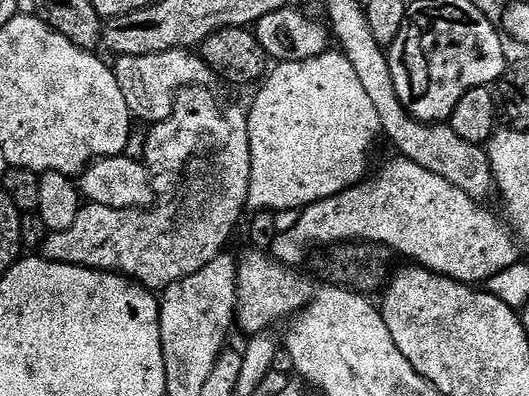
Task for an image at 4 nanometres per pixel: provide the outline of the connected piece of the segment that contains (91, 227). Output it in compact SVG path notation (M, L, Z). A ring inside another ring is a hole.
M188 86L175 99L172 115L155 123L148 134L148 147L143 161L152 171L157 199L147 208L119 210L105 206L85 205L78 220L66 232L49 233L43 257L52 262L85 266L91 270L107 270L139 282L153 292L163 292L170 284L178 284L186 276L194 276L206 264L225 253L236 225L245 217L250 192L250 128L245 107L235 106L219 98L208 86Z

